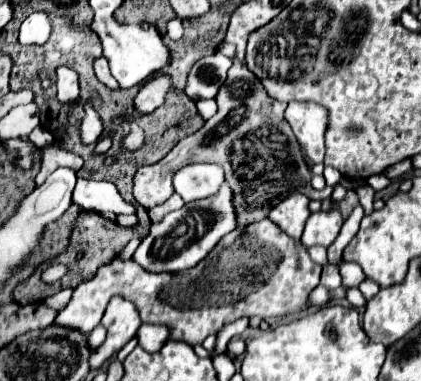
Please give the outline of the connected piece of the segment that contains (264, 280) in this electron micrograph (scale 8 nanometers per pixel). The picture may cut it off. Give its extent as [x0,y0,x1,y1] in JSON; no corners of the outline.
[54,218,322,345]

